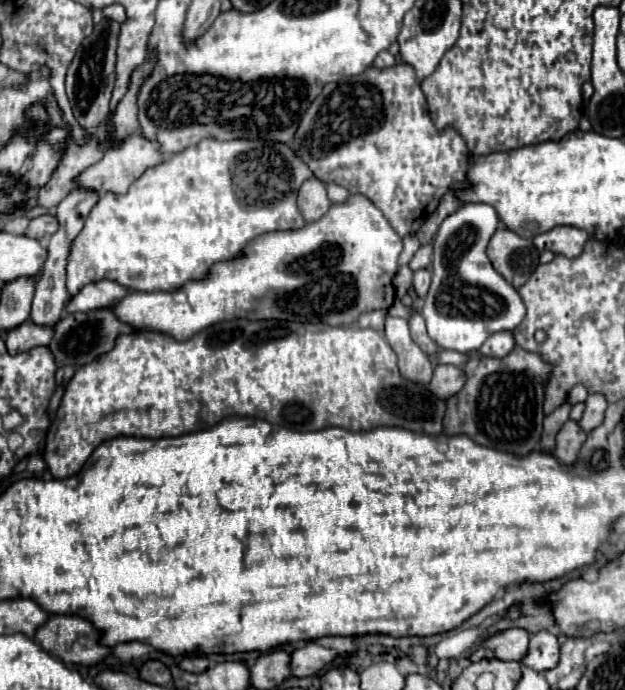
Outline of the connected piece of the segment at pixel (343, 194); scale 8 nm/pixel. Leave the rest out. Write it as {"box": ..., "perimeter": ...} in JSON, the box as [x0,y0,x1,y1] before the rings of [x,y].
{"box":[326,185,350,203],"perimeter":[[[330,185],[330,187],[326,187],[328,189],[328,199],[332,201],[332,203],[346,203],[348,199],[350,199],[350,191],[348,189],[344,189],[344,187],[340,187],[340,185]]]}

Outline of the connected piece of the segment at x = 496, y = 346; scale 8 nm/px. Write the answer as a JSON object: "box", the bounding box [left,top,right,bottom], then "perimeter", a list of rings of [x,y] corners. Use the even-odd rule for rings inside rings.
{"box":[480,331,514,357],"perimeter":[[[500,331],[496,335],[490,335],[484,345],[480,347],[480,353],[482,355],[488,355],[488,357],[504,357],[512,351],[514,347],[514,337],[510,331]]]}

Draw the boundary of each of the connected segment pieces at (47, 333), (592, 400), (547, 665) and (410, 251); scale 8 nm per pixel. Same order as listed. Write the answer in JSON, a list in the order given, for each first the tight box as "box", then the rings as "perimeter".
[{"box":[4,321,52,355],"perimeter":[[[24,321],[16,329],[10,329],[8,335],[4,337],[6,349],[8,349],[10,355],[24,353],[24,351],[28,351],[32,347],[38,347],[38,345],[48,345],[50,339],[52,339],[52,329],[38,327],[30,321]]]},{"box":[578,395,606,433],"perimeter":[[[590,395],[588,399],[586,399],[586,411],[584,411],[584,415],[582,415],[582,419],[578,421],[580,423],[580,427],[582,427],[582,431],[584,433],[590,433],[592,429],[596,429],[602,421],[604,421],[604,411],[606,411],[606,399],[602,397],[602,395]]]},{"box":[520,631,560,671],"perimeter":[[[538,631],[530,635],[528,653],[520,663],[532,671],[546,671],[556,667],[558,655],[560,655],[558,637],[548,631]]]},{"box":[398,235,420,266],"perimeter":[[[416,235],[405,236],[403,239],[403,250],[399,256],[398,264],[400,266],[408,264],[420,246],[420,242]]]}]

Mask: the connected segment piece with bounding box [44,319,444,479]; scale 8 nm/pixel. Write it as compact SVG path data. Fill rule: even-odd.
M232 319L206 327L188 341L176 341L156 331L136 331L132 335L120 335L116 347L108 351L108 355L100 355L100 359L86 363L68 381L46 437L44 463L56 479L66 479L78 473L92 451L106 439L118 435L176 437L192 433L198 427L208 429L222 417L268 419L268 423L294 431L318 431L322 427L368 431L372 427L394 425L438 435L442 431L444 401L432 399L422 385L418 385L418 391L414 387L414 383L400 377L392 347L372 329L276 319ZM408 393L418 395L418 405Z

